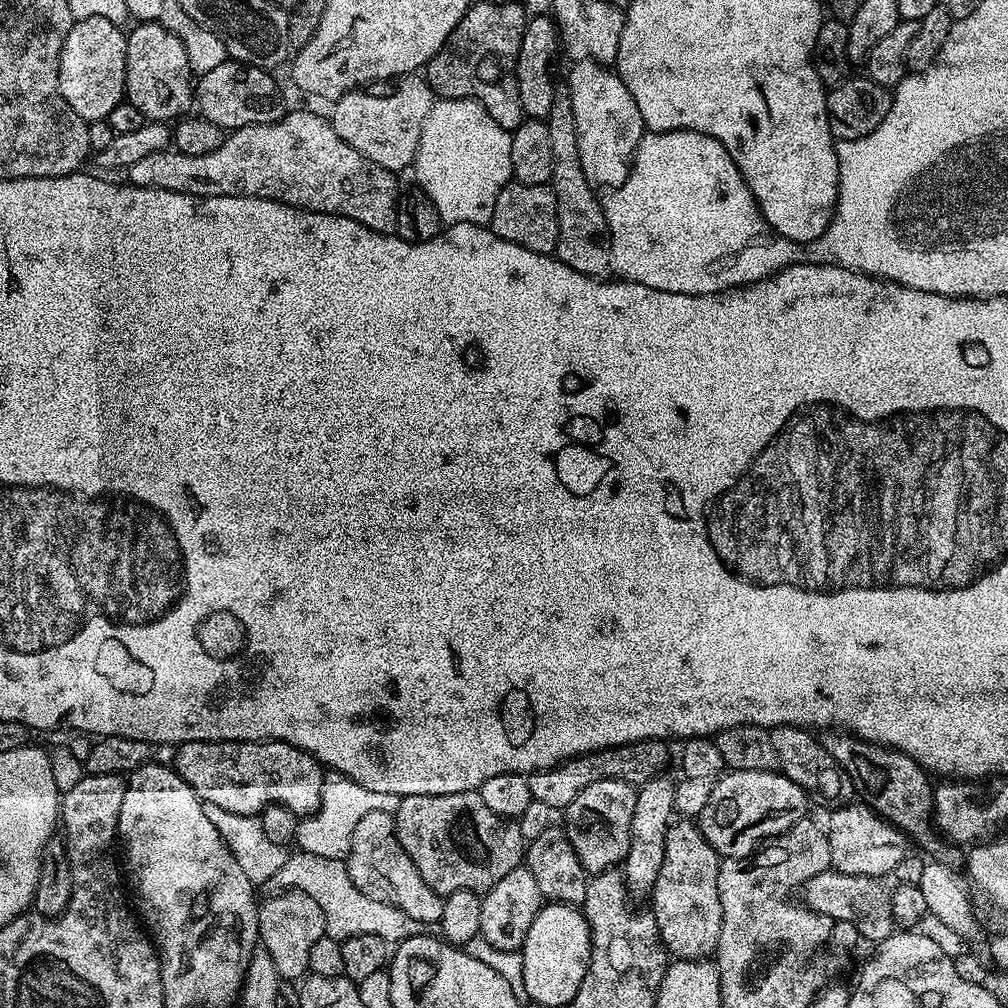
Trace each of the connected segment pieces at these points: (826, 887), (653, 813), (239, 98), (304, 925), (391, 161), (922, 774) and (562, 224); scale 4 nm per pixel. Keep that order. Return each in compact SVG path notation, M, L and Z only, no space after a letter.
M828 869L815 875L802 886L803 903L809 911L830 917L834 922L850 921L856 925L861 937L872 944L880 943L892 936L896 923L893 918L892 899L889 889L877 877L848 875Z
M661 774L642 784L636 793L634 818L630 822L630 850L624 859L622 871L628 883L629 893L633 897L647 897L658 878L658 870L662 870L662 858L666 858L666 834L674 816L675 781Z
M231 58L215 70L203 73L194 84L194 100L199 115L225 130L235 130L251 124L269 124L283 118L286 105L271 71L244 64Z
M280 890L268 901L259 905L260 938L263 951L274 958L274 966L278 966L281 981L299 981L308 972L310 950L318 938L325 936L324 915L318 902L310 898L310 894L302 894L295 890Z
M416 74L401 79L396 86L393 92L384 92L381 96L372 92L376 90L347 92L331 105L330 119L342 142L350 142L370 162L378 162L378 166L400 174L403 168L413 167L422 138L422 122L430 114L434 93L427 79Z
M843 730L825 731L819 737L819 742L832 755L834 762L846 770L856 788L856 796L883 820L899 828L905 837L913 841L916 839L925 848L925 853L940 852L946 847L934 827L933 781L928 781L929 773L918 762L914 762L914 758L905 752L885 748L882 744L872 744Z
M560 90L555 93L553 98L553 106L550 107L550 112L547 116L546 123L550 130L550 150L554 153L554 170L552 171L552 179L550 181L550 187L553 194L556 195L556 209L558 210L558 242L556 243L555 257L560 260L566 266L570 266L574 270L578 270L581 276L594 276L597 278L603 277L602 274L606 273L612 267L612 239L608 233L608 223L606 222L606 214L604 213L604 206L599 196L597 189L592 187L592 183L586 178L586 174L582 174L582 162L578 158L578 130L574 126L574 106L570 102L567 91Z

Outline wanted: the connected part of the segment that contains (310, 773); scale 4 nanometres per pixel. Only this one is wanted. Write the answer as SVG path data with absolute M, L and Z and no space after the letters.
M280 740L186 742L177 747L174 767L199 800L221 812L259 817L266 806L284 804L303 818L316 812L322 802L324 765Z

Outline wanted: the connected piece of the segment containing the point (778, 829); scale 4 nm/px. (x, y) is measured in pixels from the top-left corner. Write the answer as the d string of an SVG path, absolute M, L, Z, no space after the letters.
M733 768L725 771L712 784L706 806L702 807L698 817L700 833L702 838L706 838L706 842L710 842L710 846L714 846L714 850L721 858L743 860L751 857L752 853L757 851L765 842L783 836L799 820L805 819L809 815L808 804L810 805L808 793L802 790L802 786L790 782L790 778L786 778L784 773L779 770L767 772L766 770Z

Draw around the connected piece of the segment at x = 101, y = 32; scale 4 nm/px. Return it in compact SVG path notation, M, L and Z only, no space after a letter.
M106 18L77 20L73 23L70 34L66 34L66 42L60 55L60 93L84 120L107 120L110 110L114 110L114 106L118 106L125 99L127 45L125 29L114 22L106 22Z

